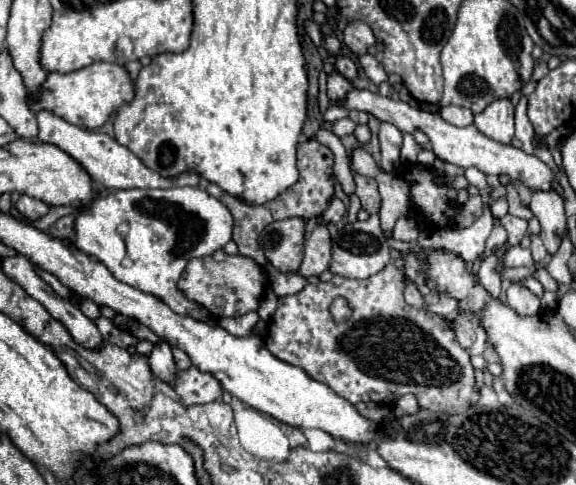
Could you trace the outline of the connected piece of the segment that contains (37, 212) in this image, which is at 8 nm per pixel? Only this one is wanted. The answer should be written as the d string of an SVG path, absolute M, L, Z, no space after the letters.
M21 195L21 199L17 201L17 209L23 217L27 217L29 221L35 221L39 217L43 217L47 211L49 211L49 205L35 199L35 197L29 197L29 195Z

